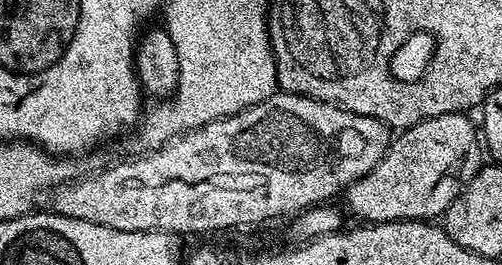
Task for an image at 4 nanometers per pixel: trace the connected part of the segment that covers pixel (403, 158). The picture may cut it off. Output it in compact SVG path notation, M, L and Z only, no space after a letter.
M457 111L444 113L440 117L432 117L420 121L416 125L405 128L390 140L390 147L382 160L363 177L357 179L351 187L346 188L344 200L345 210L367 224L395 223L401 219L420 219L434 221L445 216L448 205L466 188L466 183L478 172L484 163L484 143L480 138L479 128L470 120L469 114Z

